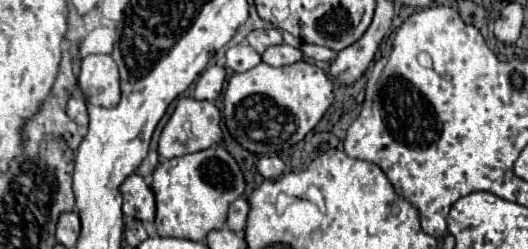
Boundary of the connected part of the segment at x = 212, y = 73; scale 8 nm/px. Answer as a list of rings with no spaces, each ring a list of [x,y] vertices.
[[[211,66],[203,70],[195,82],[195,94],[193,94],[195,100],[207,100],[215,104],[217,96],[221,94],[223,80],[225,80],[225,70],[221,66]]]

